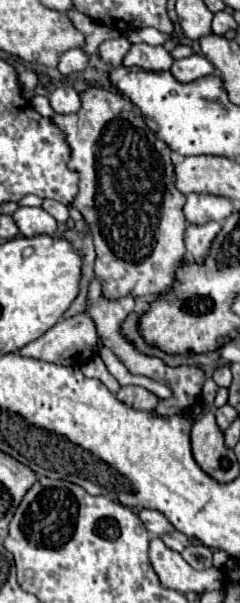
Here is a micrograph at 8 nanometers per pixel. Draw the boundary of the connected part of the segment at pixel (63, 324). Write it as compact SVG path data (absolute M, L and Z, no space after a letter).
M82 313L70 319L60 319L40 339L20 349L20 355L50 361L56 365L82 365L96 351L94 321Z

